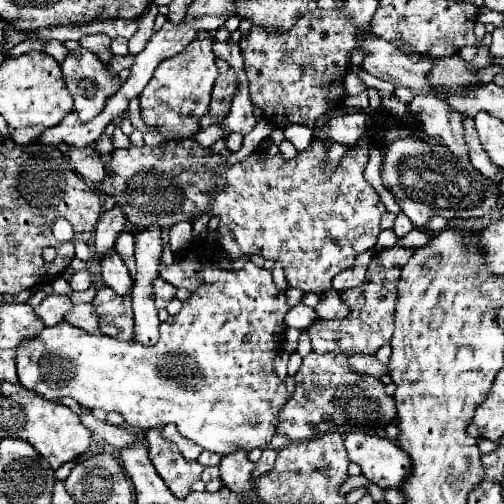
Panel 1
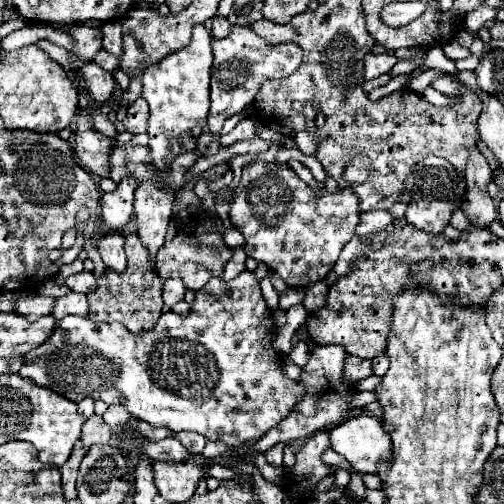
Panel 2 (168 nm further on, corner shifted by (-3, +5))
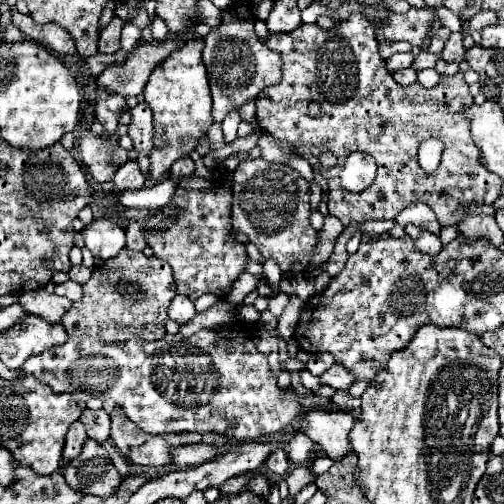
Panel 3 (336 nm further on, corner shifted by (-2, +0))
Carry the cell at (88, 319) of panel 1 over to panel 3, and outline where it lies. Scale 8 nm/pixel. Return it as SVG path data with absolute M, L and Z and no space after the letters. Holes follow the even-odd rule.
M46 290L26 292L26 294L20 296L18 302L26 308L26 312L44 318L50 324L60 322L62 316L66 314L66 310L70 310L70 304L72 304L68 298L62 298L58 294L50 294Z

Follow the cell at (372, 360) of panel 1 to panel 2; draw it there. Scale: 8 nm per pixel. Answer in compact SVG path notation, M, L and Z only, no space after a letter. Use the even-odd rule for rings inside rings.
M347 357L345 365L343 365L343 375L349 381L361 381L361 379L373 375L371 361L361 361L359 357Z

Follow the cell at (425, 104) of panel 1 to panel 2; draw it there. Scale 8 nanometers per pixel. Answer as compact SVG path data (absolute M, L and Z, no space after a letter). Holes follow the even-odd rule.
M471 149L465 171L467 193L461 209L475 227L489 227L497 219L497 207L487 193L489 181L491 181L491 167L487 165L479 149Z

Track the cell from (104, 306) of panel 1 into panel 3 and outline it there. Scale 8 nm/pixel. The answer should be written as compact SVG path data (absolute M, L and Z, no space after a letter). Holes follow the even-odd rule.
M122 248L118 252L118 258L106 260L94 268L92 278L84 284L84 288L86 288L86 294L82 296L82 300L74 302L72 308L66 312L66 316L62 318L62 324L70 336L88 334L88 336L98 336L104 342L124 342L130 338L158 340L158 338L162 338L162 334L166 334L166 330L164 330L164 322L168 318L166 310L170 306L170 300L176 294L172 268L166 262L162 262L154 256L148 258L142 252L136 252L130 248Z

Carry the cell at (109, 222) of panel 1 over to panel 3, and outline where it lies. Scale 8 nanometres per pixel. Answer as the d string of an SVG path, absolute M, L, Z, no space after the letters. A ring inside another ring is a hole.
M128 160L124 166L118 168L118 172L114 174L114 190L112 190L112 196L118 198L122 192L126 190L138 190L138 188L144 188L144 174L140 172L138 168L138 162L136 160Z

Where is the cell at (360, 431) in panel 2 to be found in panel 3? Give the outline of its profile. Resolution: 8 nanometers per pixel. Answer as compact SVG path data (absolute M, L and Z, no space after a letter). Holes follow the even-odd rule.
M310 410L304 414L304 420L298 424L298 430L304 432L312 442L316 442L328 458L342 460L352 452L350 448L350 428L354 426L354 416L350 412L326 412Z

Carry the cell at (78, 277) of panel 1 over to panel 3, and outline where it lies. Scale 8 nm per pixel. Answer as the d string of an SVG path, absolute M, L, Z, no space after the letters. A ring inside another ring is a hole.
M68 280L68 282L64 282L64 284L56 284L56 294L66 296L66 298L70 298L72 302L78 302L78 298L82 298L82 294L84 294L84 286L78 284L78 282Z

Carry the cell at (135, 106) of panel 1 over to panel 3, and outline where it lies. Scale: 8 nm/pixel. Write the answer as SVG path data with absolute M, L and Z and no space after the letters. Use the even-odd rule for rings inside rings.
M146 102L138 103L130 109L131 122L128 124L128 136L134 142L138 153L150 154L153 148L153 115Z

